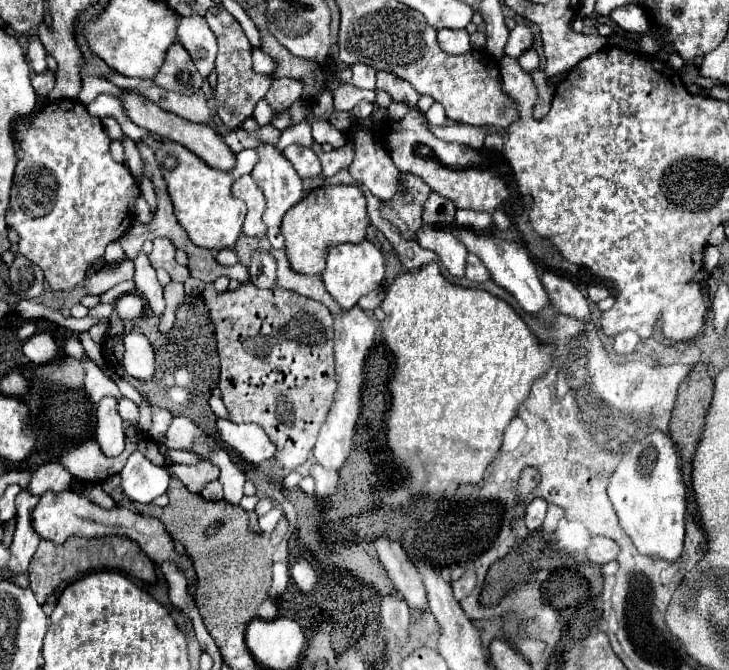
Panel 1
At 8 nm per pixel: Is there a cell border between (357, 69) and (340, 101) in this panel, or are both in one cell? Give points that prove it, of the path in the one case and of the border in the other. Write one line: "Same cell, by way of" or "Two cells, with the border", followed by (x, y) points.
Two cells, with the border (351, 83), (356, 88), (362, 90), (375, 90)

